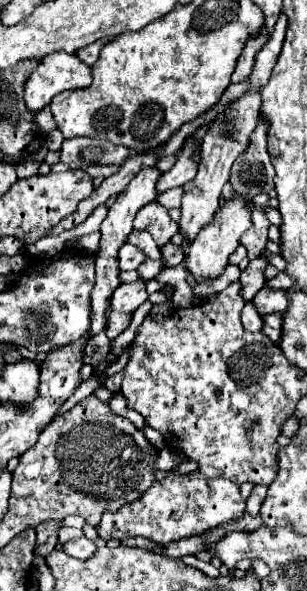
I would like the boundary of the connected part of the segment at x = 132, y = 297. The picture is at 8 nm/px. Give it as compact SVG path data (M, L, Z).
M133 281L133 283L121 283L113 295L111 295L111 307L113 311L121 313L133 313L141 303L147 301L147 289L145 281Z

